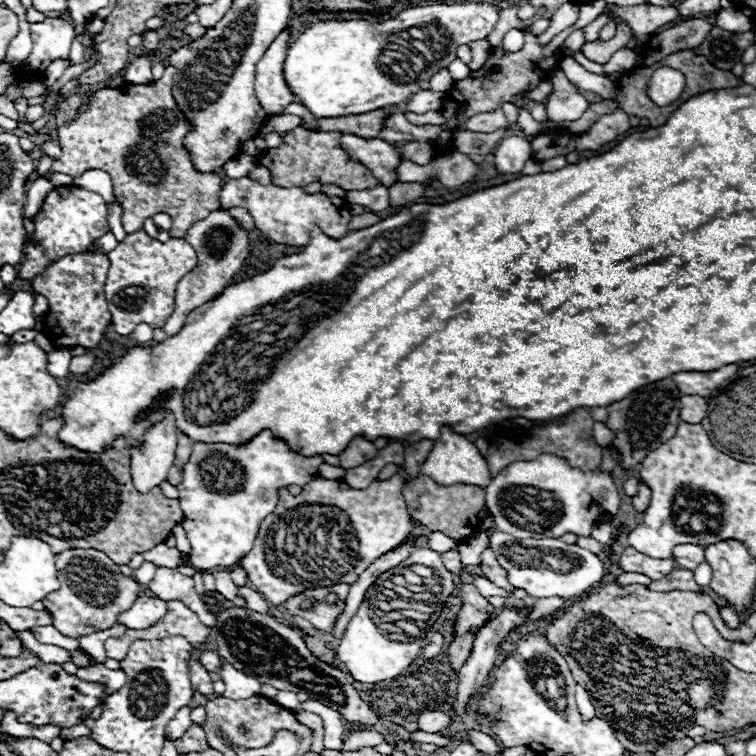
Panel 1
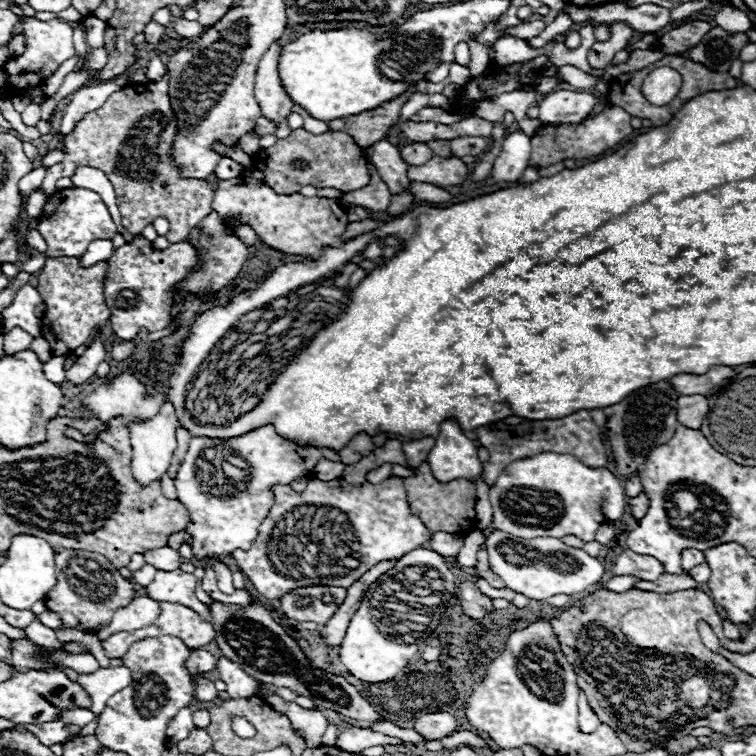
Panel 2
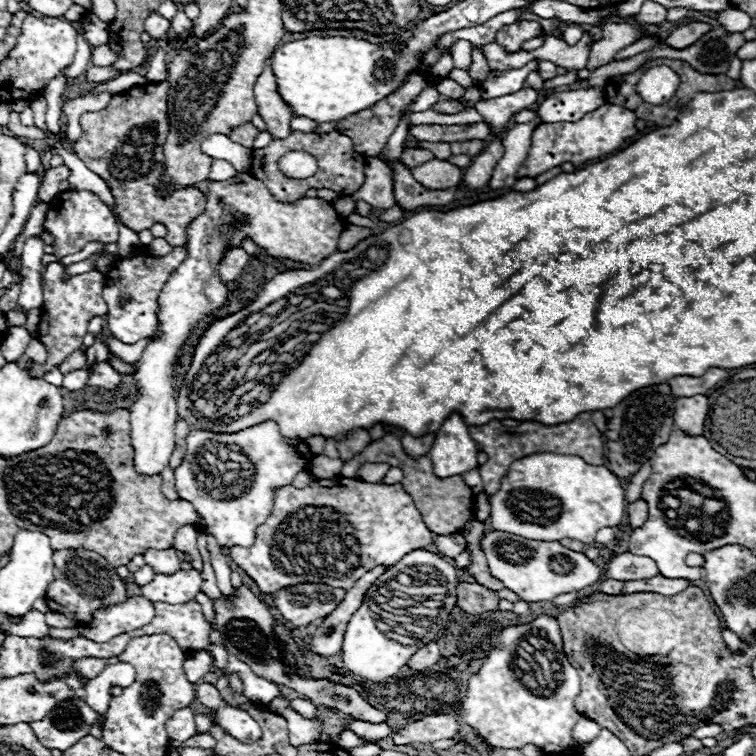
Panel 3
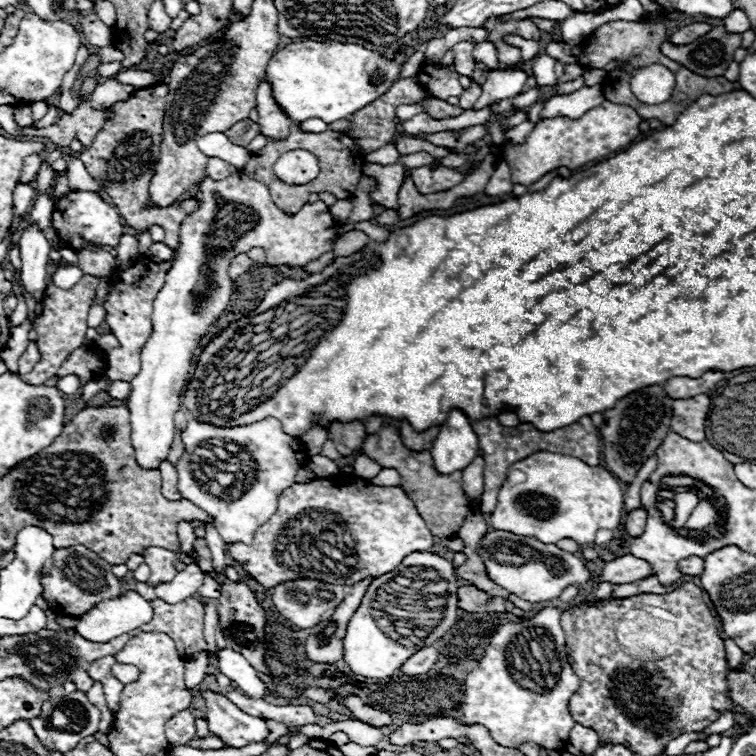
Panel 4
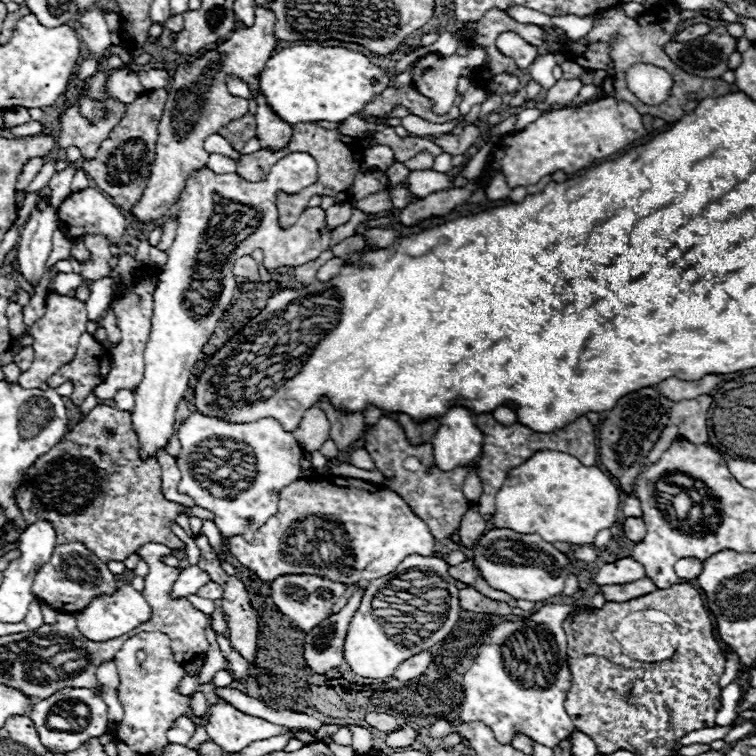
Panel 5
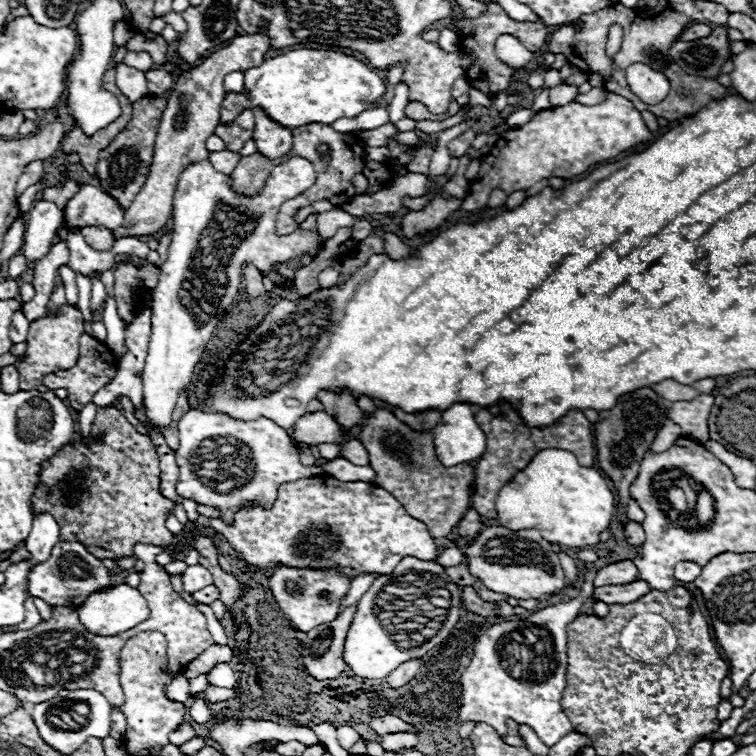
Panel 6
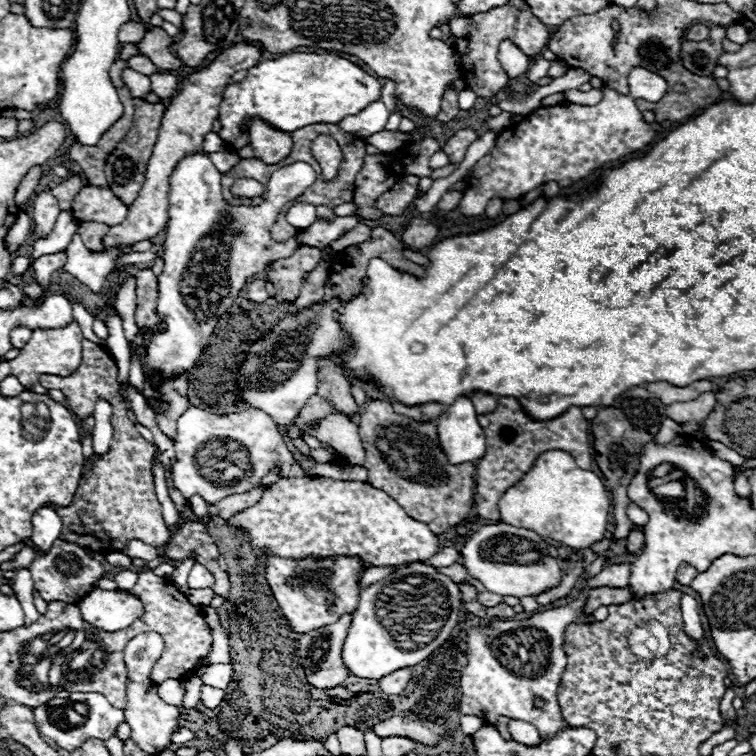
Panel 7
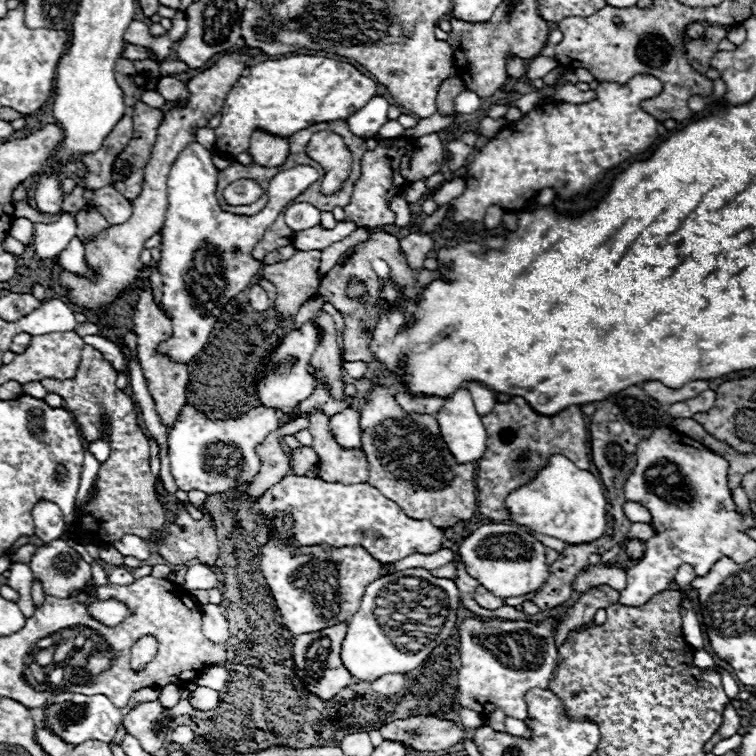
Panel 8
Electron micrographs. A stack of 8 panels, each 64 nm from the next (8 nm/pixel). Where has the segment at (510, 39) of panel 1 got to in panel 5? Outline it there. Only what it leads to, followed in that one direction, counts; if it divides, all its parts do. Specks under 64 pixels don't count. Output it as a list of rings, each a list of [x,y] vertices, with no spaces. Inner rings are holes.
[[[484,48],[472,50],[470,56],[450,56],[444,58],[440,54],[424,54],[416,60],[412,70],[412,84],[414,88],[428,96],[434,102],[434,112],[444,114],[452,106],[452,100],[458,96],[458,78],[464,66],[480,66],[488,60]]]

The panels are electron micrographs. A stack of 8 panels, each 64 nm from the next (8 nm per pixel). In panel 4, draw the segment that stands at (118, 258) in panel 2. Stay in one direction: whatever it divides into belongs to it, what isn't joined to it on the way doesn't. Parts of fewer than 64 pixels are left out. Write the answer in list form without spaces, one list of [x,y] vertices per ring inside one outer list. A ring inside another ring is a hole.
[[[174,256],[164,262],[152,262],[150,258],[136,260],[126,270],[116,270],[110,276],[110,292],[106,296],[106,324],[110,326],[112,334],[118,338],[120,348],[108,350],[108,376],[112,380],[126,380],[130,382],[140,372],[140,348],[152,334],[152,304],[160,288],[164,286],[164,278],[174,264]]]

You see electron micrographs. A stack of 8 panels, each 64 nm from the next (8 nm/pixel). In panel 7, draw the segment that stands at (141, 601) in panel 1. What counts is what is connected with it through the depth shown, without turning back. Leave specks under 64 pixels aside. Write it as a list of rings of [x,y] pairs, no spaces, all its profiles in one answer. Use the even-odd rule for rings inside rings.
[[[90,590],[78,604],[82,618],[104,632],[128,628],[134,620],[144,616],[142,602],[126,590]]]

